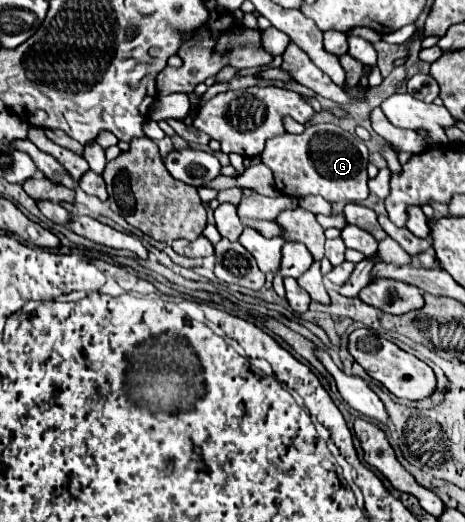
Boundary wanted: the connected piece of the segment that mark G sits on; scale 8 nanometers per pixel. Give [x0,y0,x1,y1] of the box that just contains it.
[260,124,368,202]

